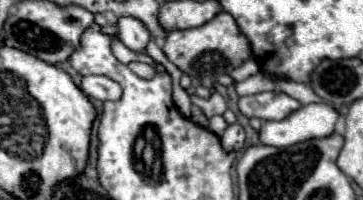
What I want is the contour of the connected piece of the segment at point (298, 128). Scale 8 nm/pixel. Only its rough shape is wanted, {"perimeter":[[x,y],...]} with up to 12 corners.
{"perimeter":[[306,104],[264,122],[260,142],[292,146],[334,132],[330,104]]}

